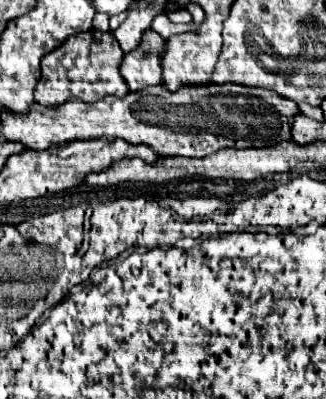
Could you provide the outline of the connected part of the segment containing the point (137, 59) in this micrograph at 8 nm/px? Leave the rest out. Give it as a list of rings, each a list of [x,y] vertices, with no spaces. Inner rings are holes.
[[[151,28],[143,34],[141,44],[123,56],[121,76],[129,92],[137,92],[147,86],[161,84],[161,52],[165,50],[165,40],[151,32]]]

